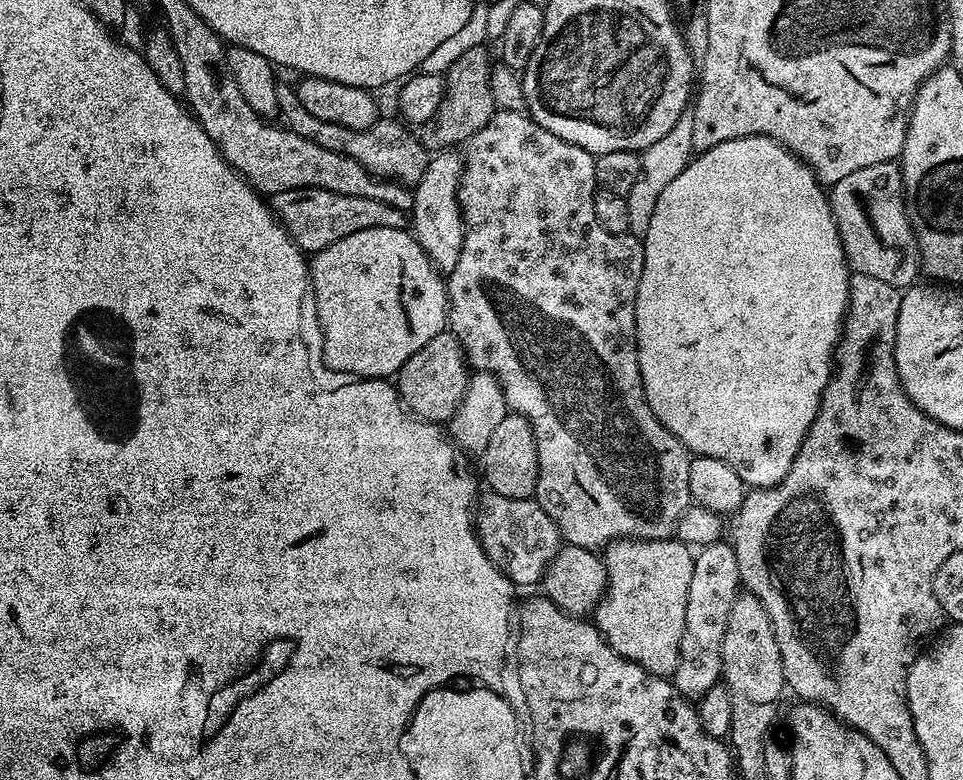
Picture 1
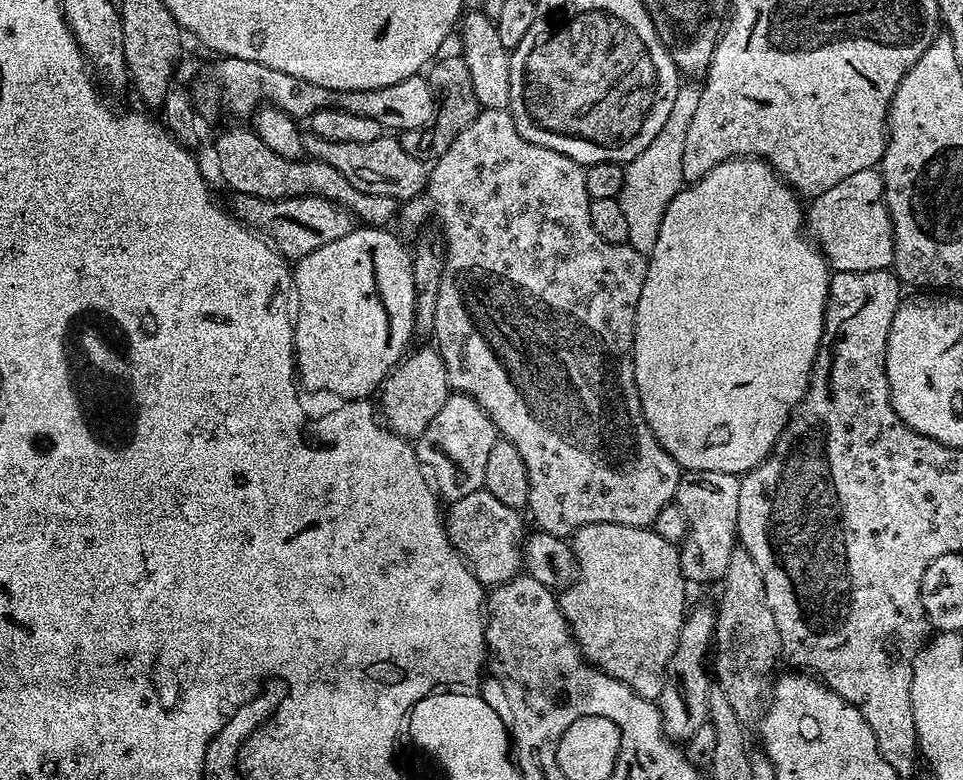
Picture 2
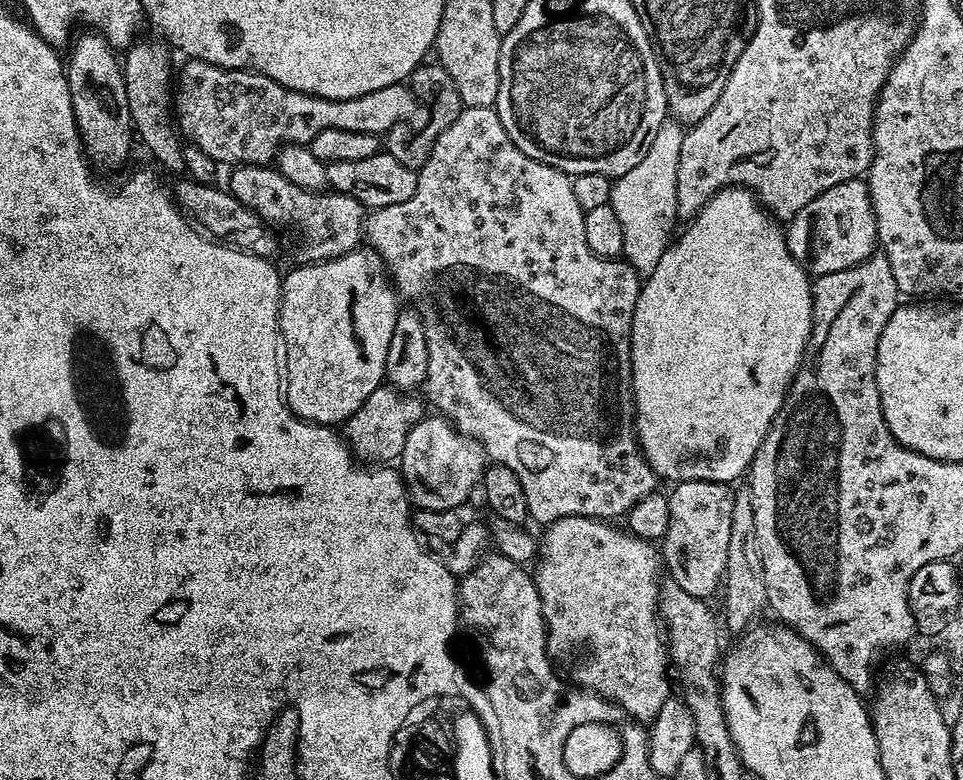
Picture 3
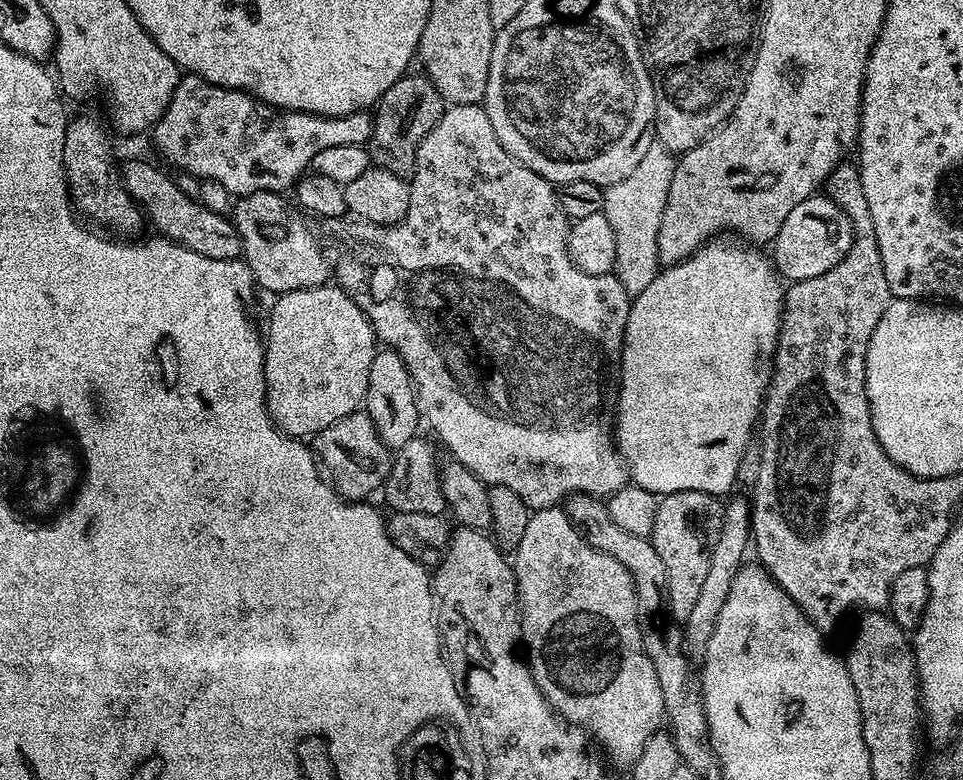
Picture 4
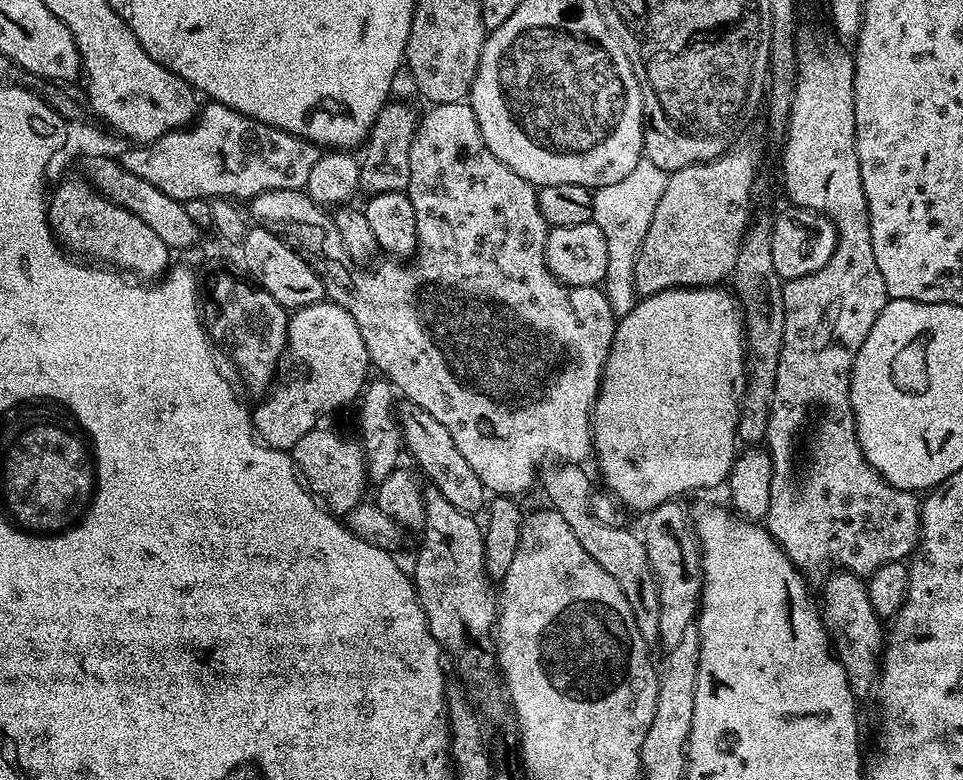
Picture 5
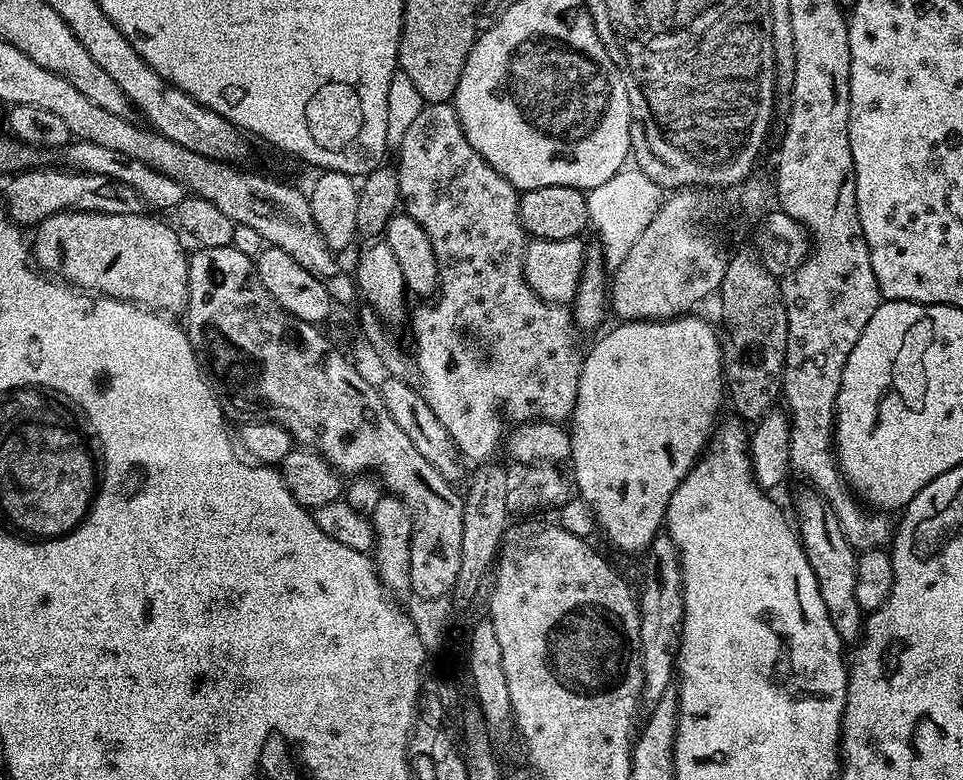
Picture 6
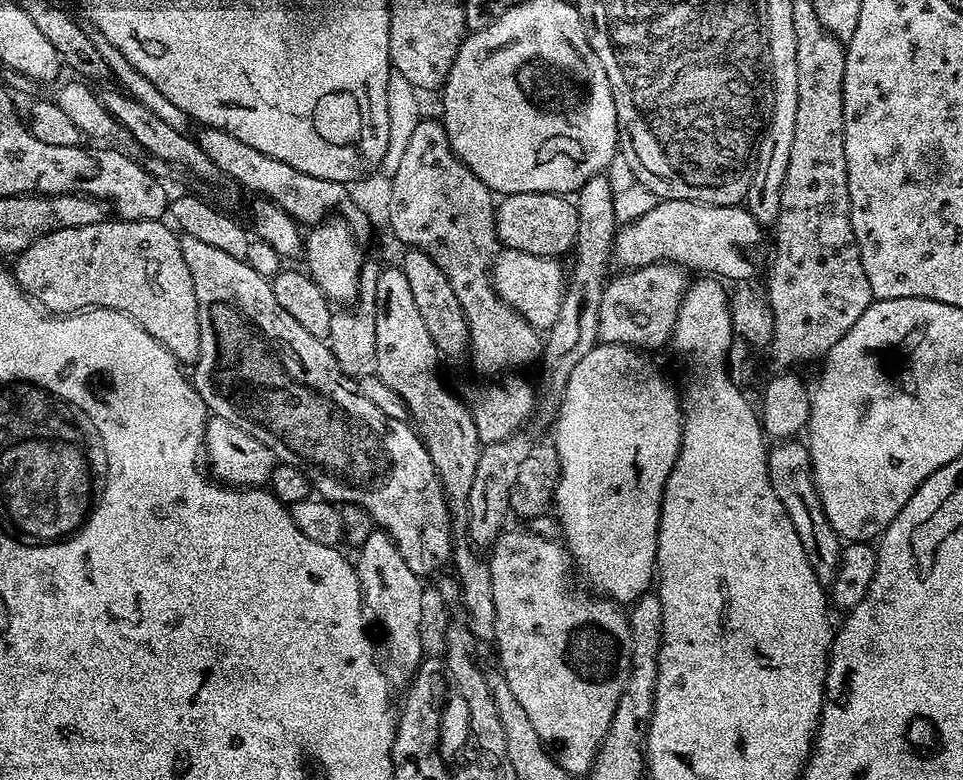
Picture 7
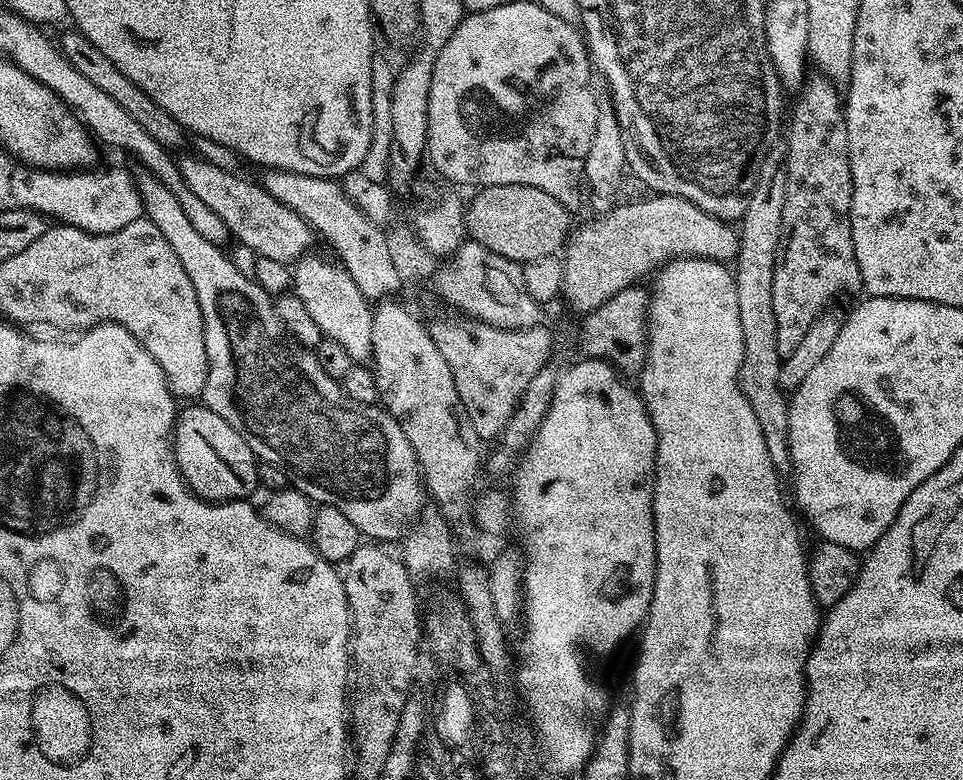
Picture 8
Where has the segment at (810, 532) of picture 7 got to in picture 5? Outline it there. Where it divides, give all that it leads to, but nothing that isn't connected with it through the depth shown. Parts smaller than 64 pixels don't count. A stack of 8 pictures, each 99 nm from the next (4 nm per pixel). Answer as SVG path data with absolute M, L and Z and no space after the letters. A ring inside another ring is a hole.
M836 570L823 581L824 604L822 600L822 615L824 628L832 642L832 650L840 659L841 666L846 670L846 678L852 687L852 693L857 698L873 695L880 679L882 653L886 643L886 628L882 618L870 606L868 585L861 577L852 572Z

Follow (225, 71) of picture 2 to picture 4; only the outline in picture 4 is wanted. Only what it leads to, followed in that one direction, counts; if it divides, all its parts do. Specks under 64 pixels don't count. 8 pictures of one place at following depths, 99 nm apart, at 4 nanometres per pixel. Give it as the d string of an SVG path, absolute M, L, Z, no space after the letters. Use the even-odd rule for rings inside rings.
M184 74L150 137L162 159L197 176L197 181L220 182L233 197L255 192L284 194L287 188L295 189L301 176L311 169L318 150L326 150L326 146L367 145L373 117L368 110L345 116L289 112L237 88L223 88L201 76Z

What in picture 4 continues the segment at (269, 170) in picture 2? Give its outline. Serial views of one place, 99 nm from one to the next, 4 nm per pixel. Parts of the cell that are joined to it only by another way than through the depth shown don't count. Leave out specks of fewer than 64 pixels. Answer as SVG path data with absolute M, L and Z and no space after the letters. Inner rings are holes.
M255 192L249 196L241 196L235 201L234 223L244 247L242 259L252 272L253 281L259 287L261 284L266 291L272 292L271 294L325 287L330 280L329 257L328 260L324 257L311 226L304 221L305 213L291 203L288 205L284 199L285 197L279 192Z

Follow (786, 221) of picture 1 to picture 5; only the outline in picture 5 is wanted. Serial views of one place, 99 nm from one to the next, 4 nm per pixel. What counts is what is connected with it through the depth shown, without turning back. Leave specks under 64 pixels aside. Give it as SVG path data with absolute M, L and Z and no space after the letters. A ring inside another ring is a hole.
M724 286L667 288L665 292L637 299L634 310L619 317L612 349L606 358L604 377L600 380L600 392L597 393L592 407L592 450L594 461L596 460L597 466L600 467L600 476L604 479L603 487L615 496L625 509L633 513L636 511L647 514L668 500L683 497L683 492L696 492L699 488L716 488L719 484L721 487L727 481L732 464L737 458L737 428L746 375L745 326L737 297L727 287L725 288Z

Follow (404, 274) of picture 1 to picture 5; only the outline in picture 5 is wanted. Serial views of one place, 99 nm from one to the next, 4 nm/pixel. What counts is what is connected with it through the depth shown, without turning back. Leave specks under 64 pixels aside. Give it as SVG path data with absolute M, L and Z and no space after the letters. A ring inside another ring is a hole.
M331 302L311 304L305 308L297 308L288 318L288 347L287 355L292 356L294 363L300 367L300 373L275 385L263 397L264 400L257 408L251 409L252 426L257 436L270 448L292 449L310 429L321 423L320 412L328 412L331 408L340 408L357 399L366 387L370 376L370 361L366 342L362 342L362 334L358 334L358 322L342 306Z

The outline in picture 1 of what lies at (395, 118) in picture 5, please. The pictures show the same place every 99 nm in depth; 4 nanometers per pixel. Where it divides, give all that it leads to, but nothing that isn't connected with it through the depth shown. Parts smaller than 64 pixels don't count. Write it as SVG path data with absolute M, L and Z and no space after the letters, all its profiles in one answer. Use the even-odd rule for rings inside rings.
M483 44L466 51L446 73L445 94L439 110L433 122L423 125L418 134L429 152L447 151L467 143L470 137L486 126L498 110L491 84L494 61L487 48Z

